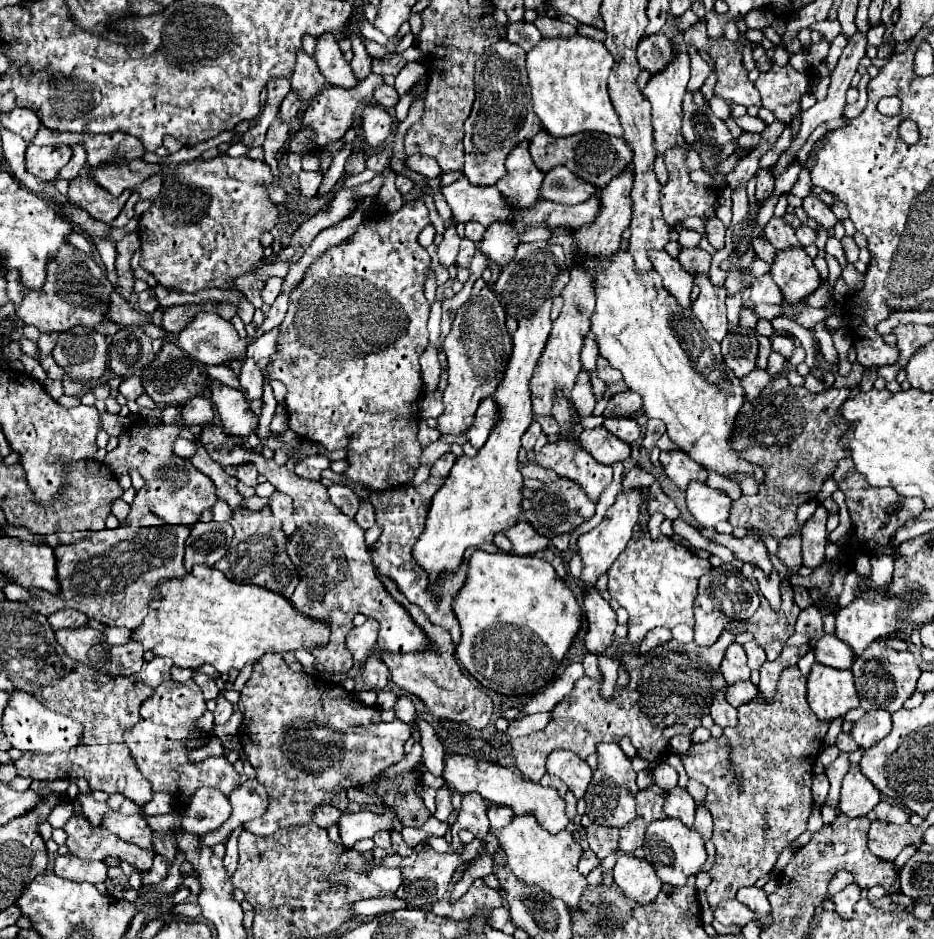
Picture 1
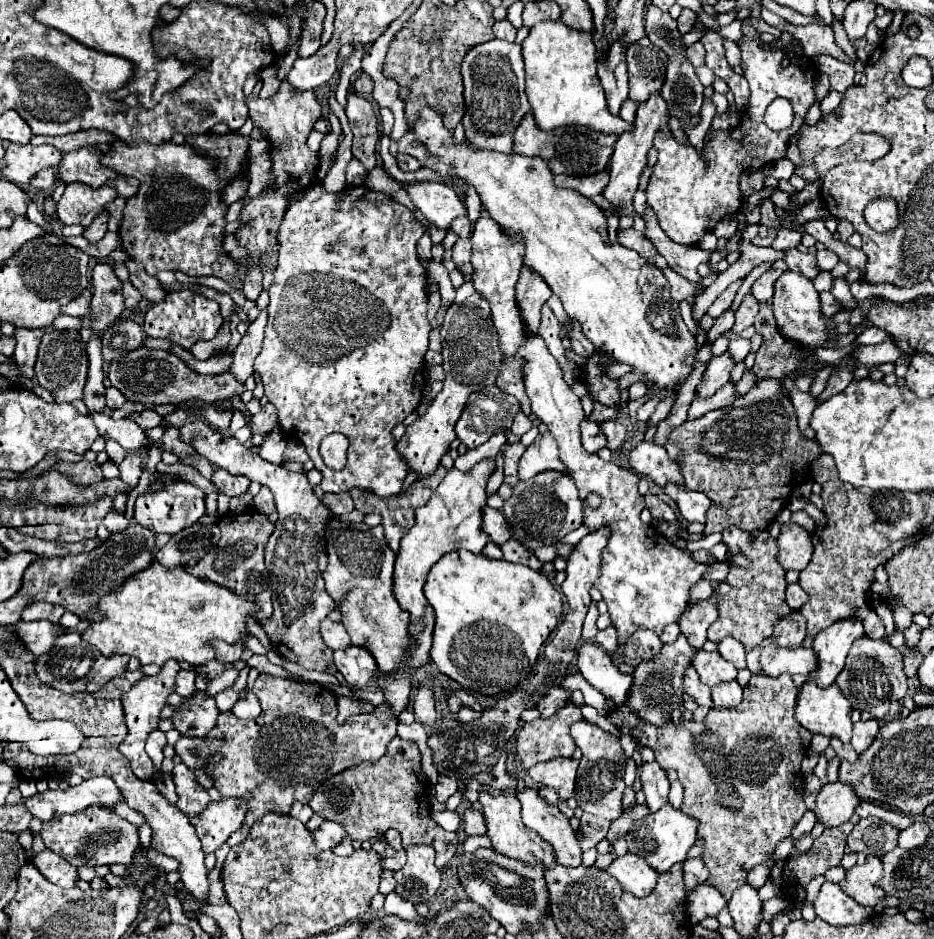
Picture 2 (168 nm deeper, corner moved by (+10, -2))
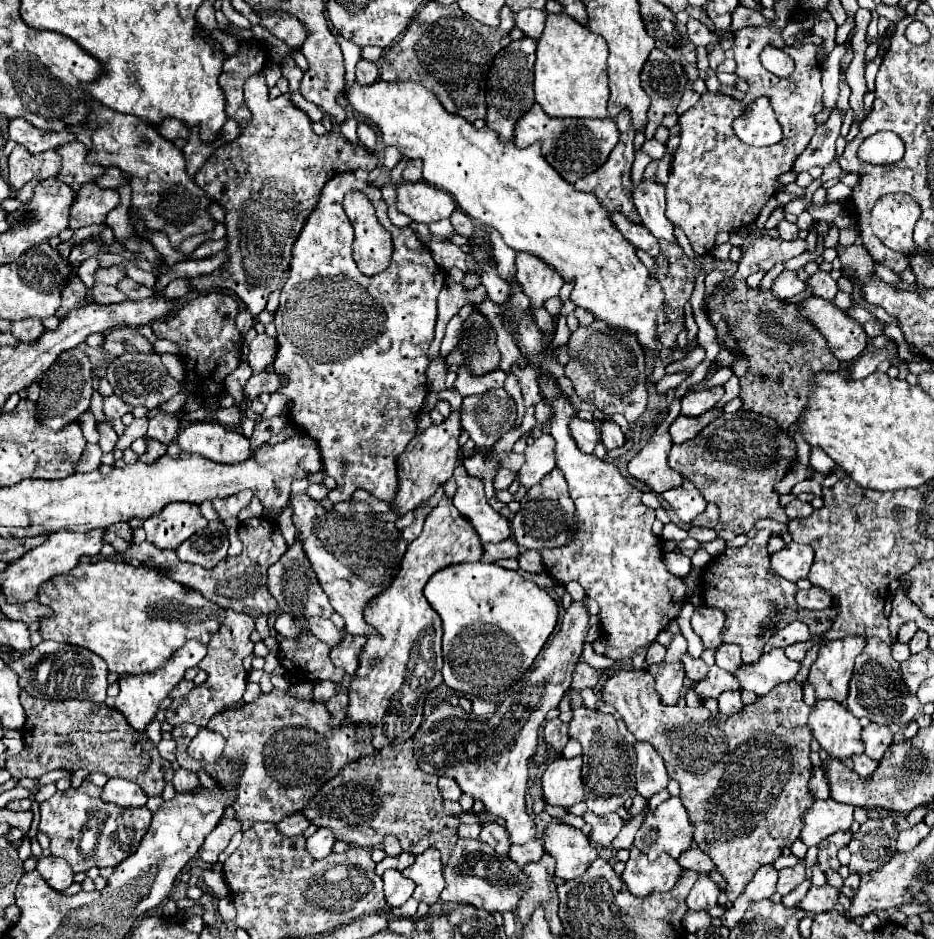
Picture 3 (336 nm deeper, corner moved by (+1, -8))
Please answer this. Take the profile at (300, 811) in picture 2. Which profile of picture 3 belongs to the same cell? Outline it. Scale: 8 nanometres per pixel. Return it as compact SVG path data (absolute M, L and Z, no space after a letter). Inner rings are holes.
M293 813L291 817L285 817L283 821L277 823L277 831L283 835L283 837L295 837L295 835L301 835L311 823L303 817L303 813Z

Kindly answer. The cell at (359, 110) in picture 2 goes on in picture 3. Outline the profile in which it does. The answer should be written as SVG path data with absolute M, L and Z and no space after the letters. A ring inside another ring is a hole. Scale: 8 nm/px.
M359 123L359 127L357 127L357 137L359 137L359 141L361 141L365 147L375 149L375 145L377 145L377 135L373 133L373 129L371 129L367 123Z

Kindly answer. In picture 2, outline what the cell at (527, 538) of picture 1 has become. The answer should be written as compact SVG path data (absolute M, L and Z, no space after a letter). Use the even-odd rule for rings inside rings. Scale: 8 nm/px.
M486 507L486 511L484 511L482 529L488 533L490 541L494 541L498 545L504 545L512 537L504 515L500 511L496 511L496 509L490 509L490 507Z

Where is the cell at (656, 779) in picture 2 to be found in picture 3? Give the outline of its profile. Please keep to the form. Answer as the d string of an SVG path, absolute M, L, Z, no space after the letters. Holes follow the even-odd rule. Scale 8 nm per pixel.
M635 741L637 769L635 769L635 789L641 797L653 797L659 789L665 789L669 783L667 769L663 759L655 753L649 743Z

